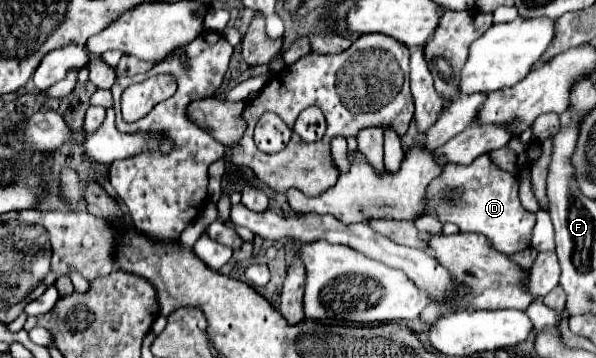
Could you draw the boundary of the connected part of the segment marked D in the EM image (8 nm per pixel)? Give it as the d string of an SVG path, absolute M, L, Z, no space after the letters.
M488 154L478 156L468 166L444 166L442 174L434 178L434 182L426 190L426 208L424 212L430 216L436 216L440 222L452 222L462 232L478 232L484 234L494 250L500 250L502 254L516 254L518 250L526 250L530 246L532 228L536 224L536 216L528 212L518 198L518 178L514 174L508 174L492 164Z

